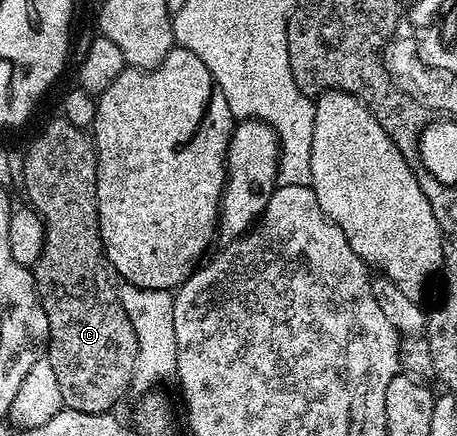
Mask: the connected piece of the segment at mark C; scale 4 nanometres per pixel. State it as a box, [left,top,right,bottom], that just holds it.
[23,117,137,415]

